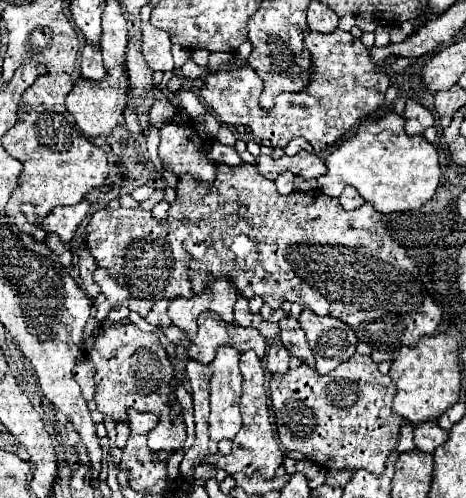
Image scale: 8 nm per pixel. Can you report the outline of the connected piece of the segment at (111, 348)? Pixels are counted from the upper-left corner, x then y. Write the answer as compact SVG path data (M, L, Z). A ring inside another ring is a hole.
M121 324L107 328L89 352L89 360L95 366L95 402L97 410L115 420L127 418L127 408L141 412L157 412L161 422L149 432L149 448L159 452L175 452L185 442L185 424L179 418L175 424L169 418L173 398L173 366L167 360L167 352L155 332L141 332L135 324Z

